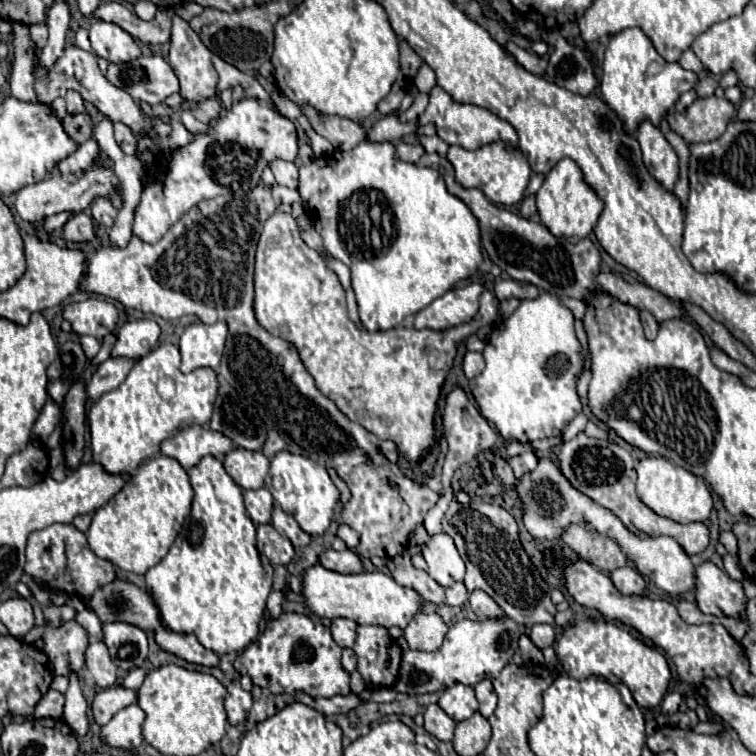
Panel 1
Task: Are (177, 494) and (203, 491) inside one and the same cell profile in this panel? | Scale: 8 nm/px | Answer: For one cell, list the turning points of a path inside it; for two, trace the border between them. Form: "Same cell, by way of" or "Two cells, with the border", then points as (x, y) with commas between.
Two cells, with the border (170, 548), (178, 537), (183, 523), (189, 518), (192, 509), (194, 489), (190, 484), (187, 469)

